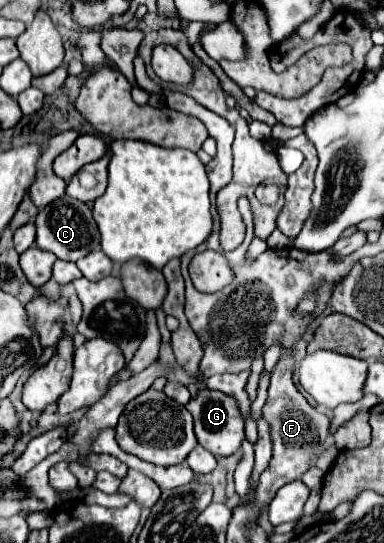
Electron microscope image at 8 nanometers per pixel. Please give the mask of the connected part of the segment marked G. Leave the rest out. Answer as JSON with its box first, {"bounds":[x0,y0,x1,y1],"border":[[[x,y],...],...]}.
{"bounds":[185,388,243,456],"border":[[[203,388],[197,396],[193,396],[185,406],[195,420],[195,436],[197,442],[215,456],[231,456],[239,450],[243,442],[243,418],[233,398],[223,392]]]}

